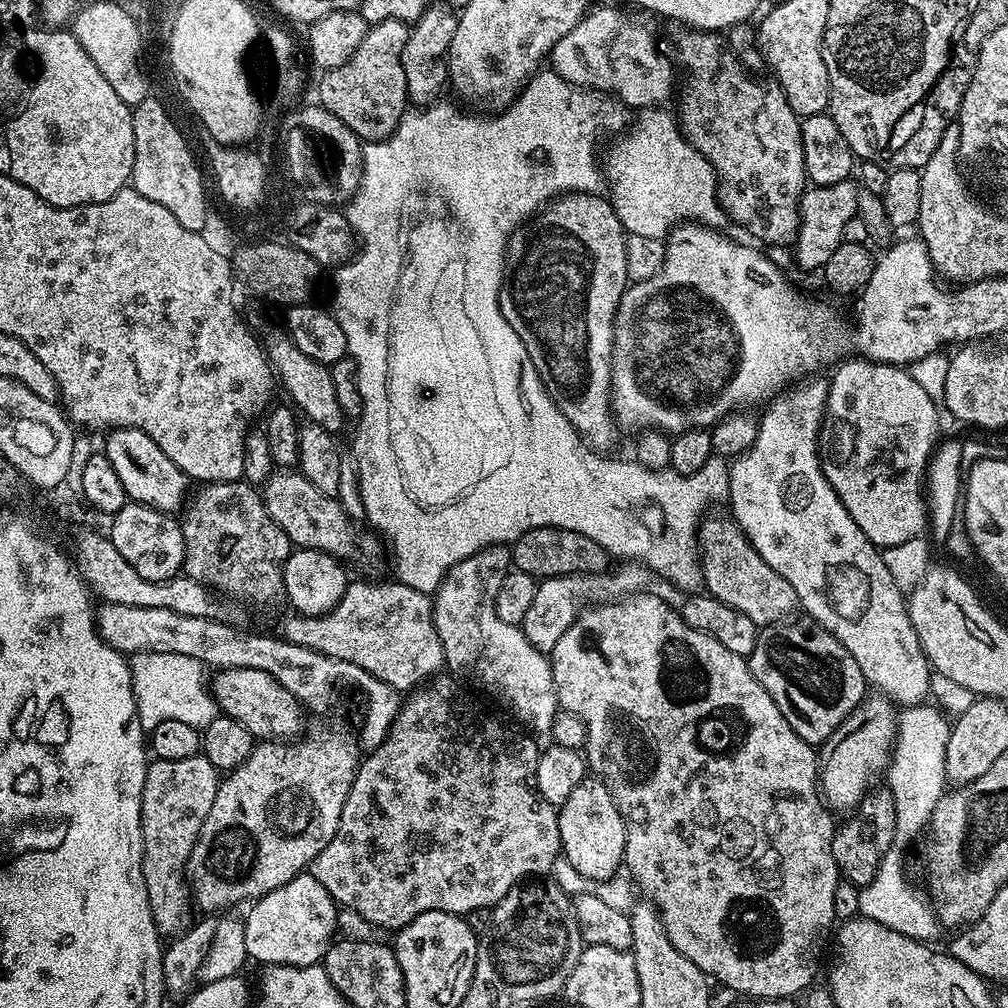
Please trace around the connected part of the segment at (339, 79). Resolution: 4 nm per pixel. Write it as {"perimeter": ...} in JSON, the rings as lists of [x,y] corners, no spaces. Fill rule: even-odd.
{"perimeter":[[[378,20],[369,27],[362,46],[342,66],[327,69],[320,80],[320,103],[334,118],[346,122],[361,141],[387,140],[400,125],[409,107],[406,70],[402,70],[402,50],[410,28],[403,20]]]}

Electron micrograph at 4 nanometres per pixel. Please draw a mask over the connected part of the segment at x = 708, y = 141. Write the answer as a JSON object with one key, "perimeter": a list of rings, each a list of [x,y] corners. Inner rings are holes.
{"perimeter":[[[680,30],[680,33],[676,36],[676,54],[674,53],[674,60],[677,65],[682,69],[684,67],[684,72],[688,77],[683,77],[682,86],[684,82],[684,89],[682,87],[678,92],[678,100],[680,98],[680,116],[678,112],[678,123],[680,126],[680,131],[683,132],[685,138],[693,144],[693,146],[700,151],[702,155],[704,155],[707,160],[712,164],[712,169],[716,172],[716,178],[718,181],[718,195],[720,198],[720,204],[724,207],[725,215],[729,221],[733,220],[734,223],[737,224],[740,228],[745,228],[746,231],[749,232],[750,235],[753,236],[751,239],[753,241],[759,242],[761,245],[764,244],[788,244],[791,245],[793,241],[795,241],[796,235],[798,234],[798,226],[800,225],[800,200],[804,197],[806,191],[806,185],[809,183],[808,175],[806,174],[806,166],[804,165],[804,159],[802,158],[802,130],[800,129],[801,117],[796,115],[796,111],[790,106],[790,102],[786,102],[786,94],[781,90],[779,84],[773,82],[771,79],[768,80],[760,80],[764,78],[757,78],[755,75],[749,73],[747,68],[744,68],[740,65],[740,61],[735,53],[735,51],[730,50],[729,45],[725,43],[723,39],[717,33],[714,32],[702,32],[699,30]]]}

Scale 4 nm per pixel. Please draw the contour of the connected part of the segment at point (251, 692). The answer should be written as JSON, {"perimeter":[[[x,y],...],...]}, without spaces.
{"perimeter":[[[225,668],[211,677],[210,689],[217,709],[246,726],[257,741],[288,742],[301,735],[305,709],[300,699],[290,694],[290,690],[282,687],[270,674],[249,668]]]}

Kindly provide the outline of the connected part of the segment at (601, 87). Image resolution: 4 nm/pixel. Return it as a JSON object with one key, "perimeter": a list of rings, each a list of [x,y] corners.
{"perimeter":[[[616,8],[591,9],[578,26],[552,47],[548,58],[551,69],[564,81],[614,95],[629,109],[650,110],[667,105],[664,103],[671,96],[673,99],[676,92],[678,74],[676,80],[671,57],[660,52],[653,32],[644,23]]]}

